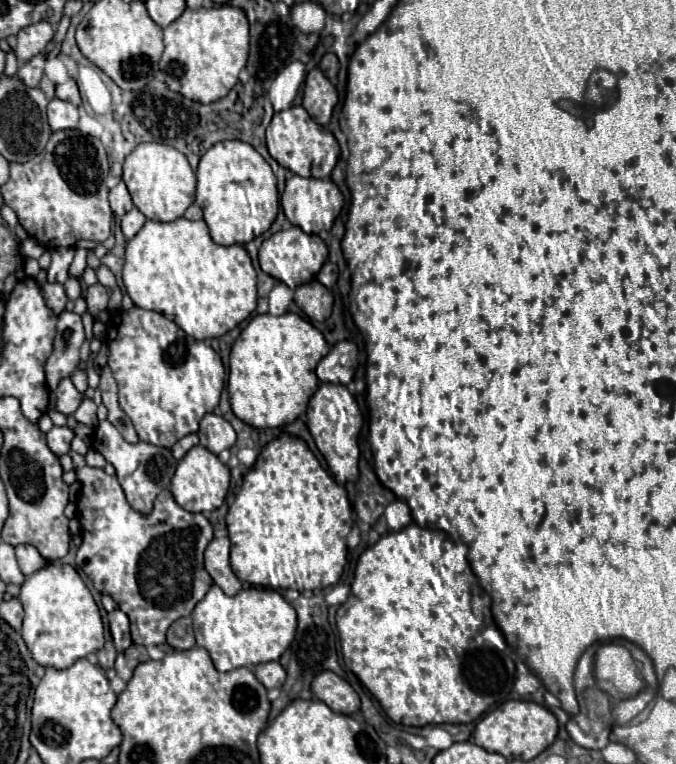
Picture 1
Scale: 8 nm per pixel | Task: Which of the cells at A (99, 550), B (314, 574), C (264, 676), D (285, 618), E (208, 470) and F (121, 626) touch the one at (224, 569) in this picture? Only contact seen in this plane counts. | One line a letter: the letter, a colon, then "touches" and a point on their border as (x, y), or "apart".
A: touches (203, 561)
B: touches (229, 560)
C: apart
D: touches (223, 590)
E: apart
F: apart

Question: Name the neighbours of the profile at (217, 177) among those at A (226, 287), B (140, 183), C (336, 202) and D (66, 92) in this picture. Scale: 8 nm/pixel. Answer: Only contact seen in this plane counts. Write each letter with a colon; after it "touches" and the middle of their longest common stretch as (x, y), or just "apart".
A: touches (215, 241)
B: touches (195, 185)
C: touches (280, 203)
D: apart

